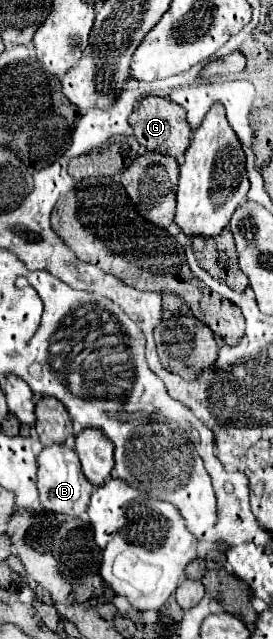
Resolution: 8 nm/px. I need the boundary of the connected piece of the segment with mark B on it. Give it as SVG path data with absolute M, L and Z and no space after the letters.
M51 445L39 453L37 463L39 463L37 487L41 495L41 505L53 513L81 517L87 511L89 497L93 493L93 485L81 473L81 463L79 463L77 453L73 449L67 449L65 445Z

